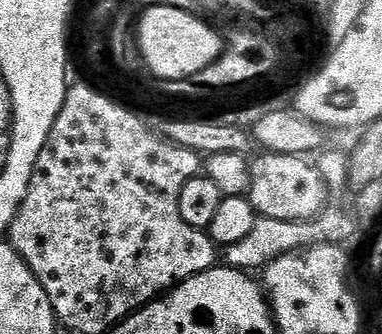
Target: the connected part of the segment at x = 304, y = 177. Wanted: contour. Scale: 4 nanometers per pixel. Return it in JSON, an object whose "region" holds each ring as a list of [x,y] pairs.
{"region":[[[265,152],[250,163],[247,195],[258,217],[267,219],[309,221],[320,216],[327,203],[324,179],[308,159],[274,152]]]}

